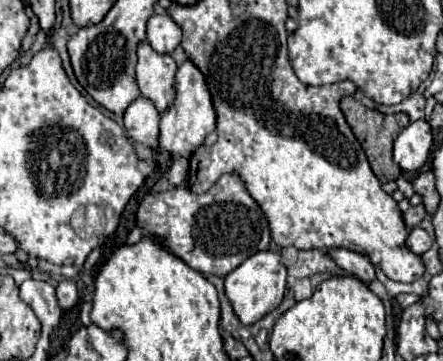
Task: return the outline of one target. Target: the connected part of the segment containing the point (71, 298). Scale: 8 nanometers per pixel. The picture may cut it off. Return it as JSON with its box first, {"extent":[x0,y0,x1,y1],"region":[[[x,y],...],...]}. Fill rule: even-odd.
{"extent":[56,281,78,311],"region":[[[60,281],[58,287],[56,287],[56,299],[58,299],[58,305],[64,309],[64,311],[70,311],[76,303],[78,303],[78,289],[76,289],[76,283],[74,281]]]}

